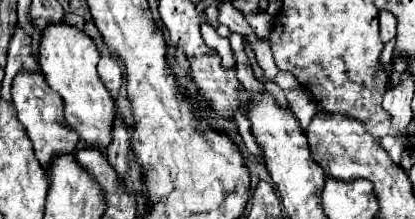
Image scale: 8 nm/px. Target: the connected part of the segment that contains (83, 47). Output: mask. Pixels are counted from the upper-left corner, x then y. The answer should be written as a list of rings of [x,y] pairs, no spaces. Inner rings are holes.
[[[61,21],[45,27],[39,41],[39,69],[47,85],[63,97],[65,119],[79,133],[81,141],[97,143],[105,149],[111,143],[111,125],[115,119],[115,103],[97,75],[99,51],[95,41],[81,29]]]

